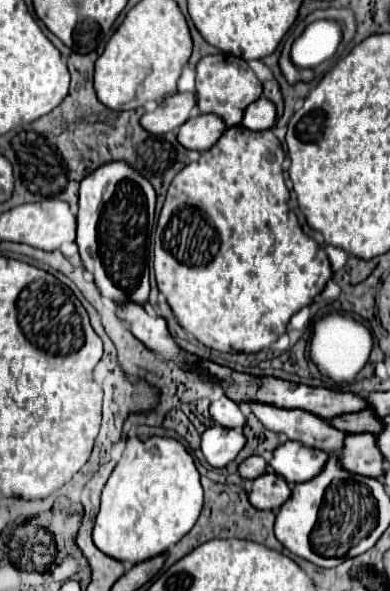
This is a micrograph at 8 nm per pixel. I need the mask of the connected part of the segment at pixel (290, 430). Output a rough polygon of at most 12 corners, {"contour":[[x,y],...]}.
{"contour":[[257,402],[249,410],[267,430],[325,450],[343,448],[345,434],[305,410]]}

